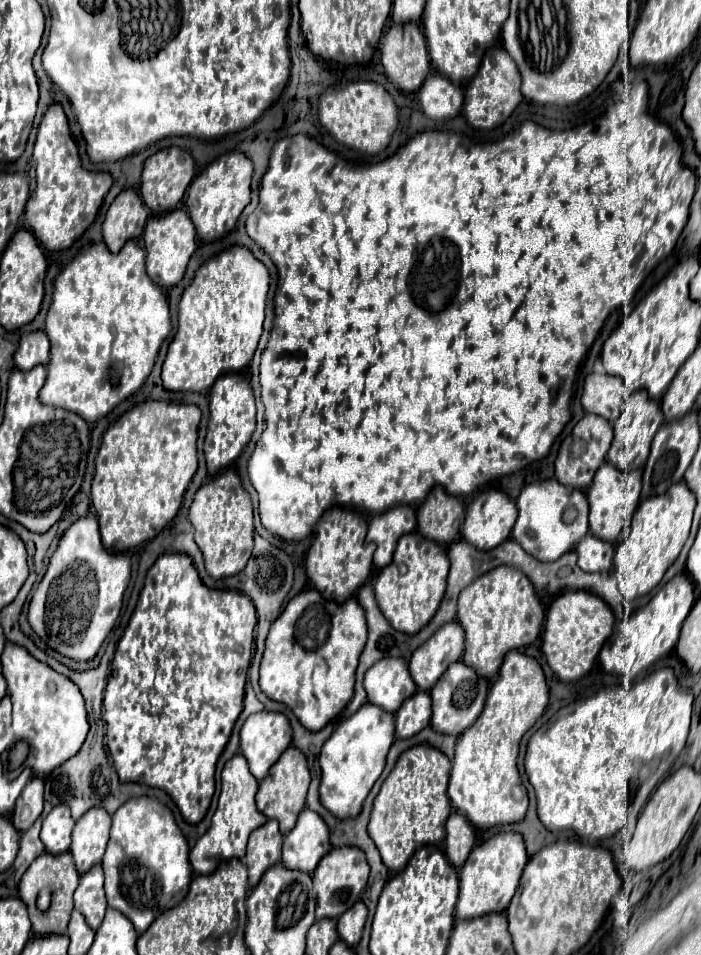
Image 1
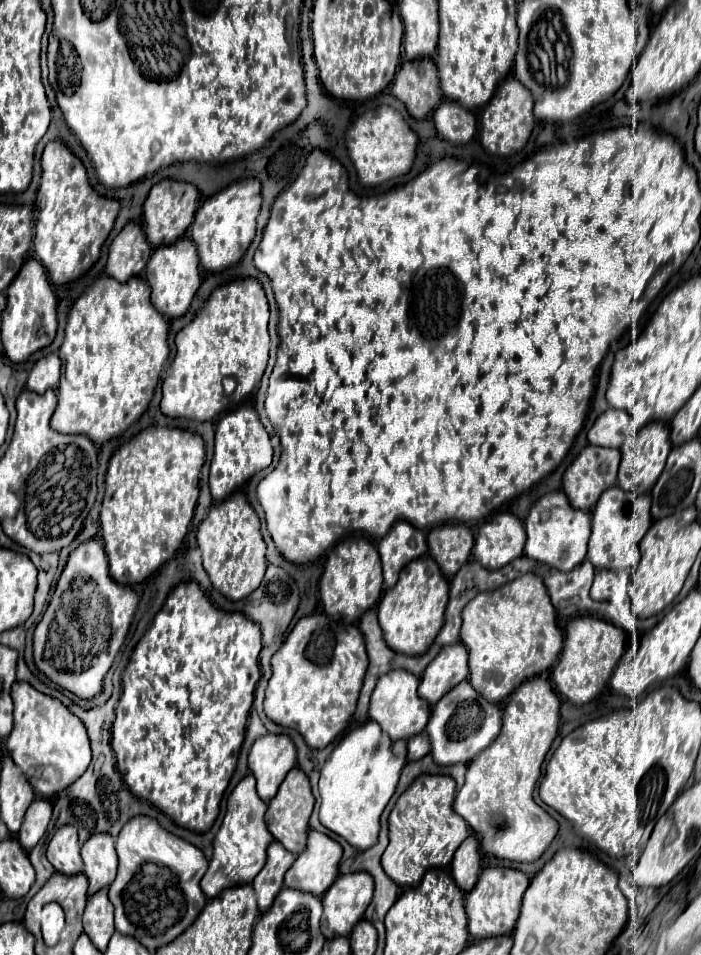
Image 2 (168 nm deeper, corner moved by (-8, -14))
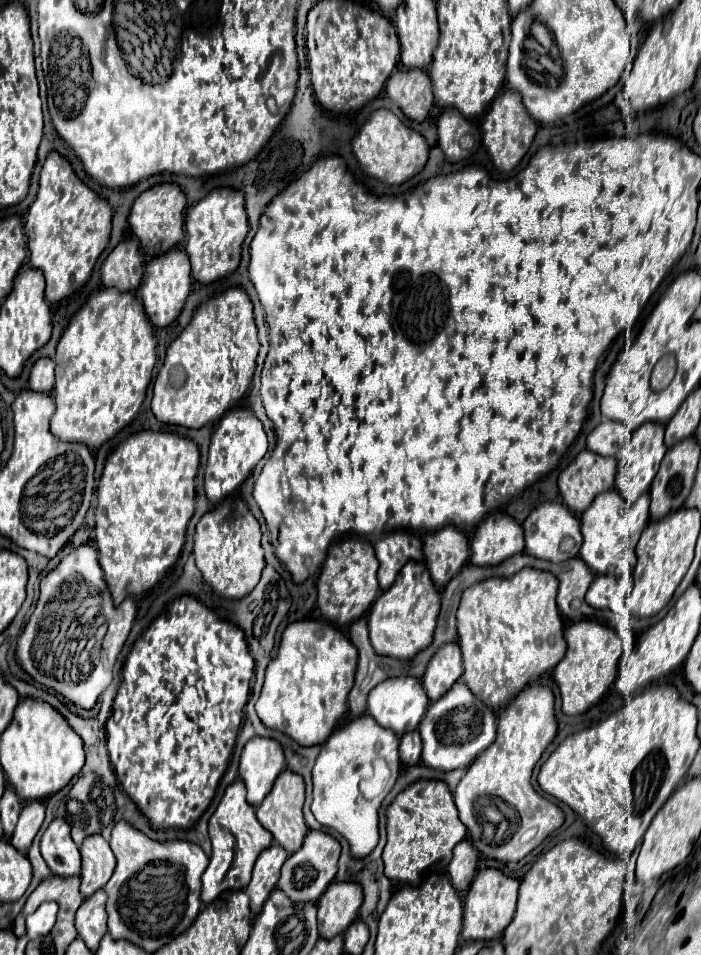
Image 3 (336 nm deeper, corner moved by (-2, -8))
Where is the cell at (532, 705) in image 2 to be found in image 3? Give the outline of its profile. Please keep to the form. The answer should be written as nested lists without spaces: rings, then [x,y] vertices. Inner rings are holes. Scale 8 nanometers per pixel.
[[[533,684],[525,688],[507,708],[499,712],[497,718],[497,740],[477,756],[477,760],[467,768],[465,776],[461,778],[455,790],[455,806],[459,812],[459,820],[467,826],[471,844],[485,854],[487,858],[499,862],[519,862],[531,850],[535,850],[553,830],[557,830],[565,816],[557,804],[547,800],[545,796],[537,794],[531,784],[531,774],[535,764],[539,762],[541,754],[553,742],[557,734],[557,720],[555,720],[555,696],[549,688]],[[479,796],[495,796],[503,802],[511,802],[511,808],[517,812],[517,826],[509,828],[503,834],[503,840],[495,844],[493,838],[483,836],[483,824],[475,814],[475,800]]]

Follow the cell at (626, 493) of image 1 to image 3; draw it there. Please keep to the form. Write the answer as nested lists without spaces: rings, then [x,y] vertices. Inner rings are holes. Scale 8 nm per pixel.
[[[609,490],[609,492],[603,492],[601,496],[597,496],[597,500],[593,500],[593,504],[581,514],[581,532],[583,532],[583,546],[581,546],[581,552],[579,556],[585,560],[585,564],[589,564],[589,568],[593,568],[595,574],[601,574],[601,576],[632,576],[631,572],[635,568],[635,546],[637,546],[637,540],[643,532],[643,528],[647,526],[649,522],[649,494],[641,496],[633,506],[627,506],[625,500],[619,496],[617,490]]]

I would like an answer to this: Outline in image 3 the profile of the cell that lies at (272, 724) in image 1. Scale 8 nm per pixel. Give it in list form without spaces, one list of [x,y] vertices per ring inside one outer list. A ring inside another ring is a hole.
[[[261,736],[249,740],[239,762],[239,778],[247,788],[247,802],[251,806],[259,806],[283,770],[285,756],[275,740]]]

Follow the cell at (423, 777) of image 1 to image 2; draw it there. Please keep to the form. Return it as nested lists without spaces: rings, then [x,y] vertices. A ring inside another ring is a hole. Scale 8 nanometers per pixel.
[[[421,774],[417,776],[411,786],[399,796],[391,814],[389,814],[389,846],[383,852],[381,864],[387,870],[387,876],[399,886],[417,886],[423,874],[433,866],[447,866],[459,848],[459,844],[469,836],[469,826],[453,812],[453,798],[455,798],[455,780],[443,774]]]

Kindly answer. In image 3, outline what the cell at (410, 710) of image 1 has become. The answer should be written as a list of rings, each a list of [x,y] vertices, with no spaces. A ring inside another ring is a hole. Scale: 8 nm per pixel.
[[[407,732],[401,738],[401,746],[399,746],[399,754],[401,754],[401,762],[405,766],[415,766],[421,762],[421,736],[419,732]]]

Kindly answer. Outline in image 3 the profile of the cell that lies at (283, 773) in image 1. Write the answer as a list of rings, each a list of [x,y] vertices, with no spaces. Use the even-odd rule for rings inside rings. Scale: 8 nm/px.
[[[283,770],[279,774],[279,778],[275,780],[271,792],[265,796],[265,800],[261,802],[261,806],[257,808],[257,818],[263,824],[263,828],[267,828],[273,838],[277,840],[277,844],[281,844],[287,854],[297,852],[303,846],[303,838],[309,832],[305,820],[303,820],[303,802],[305,802],[305,784],[303,778],[291,770]]]

